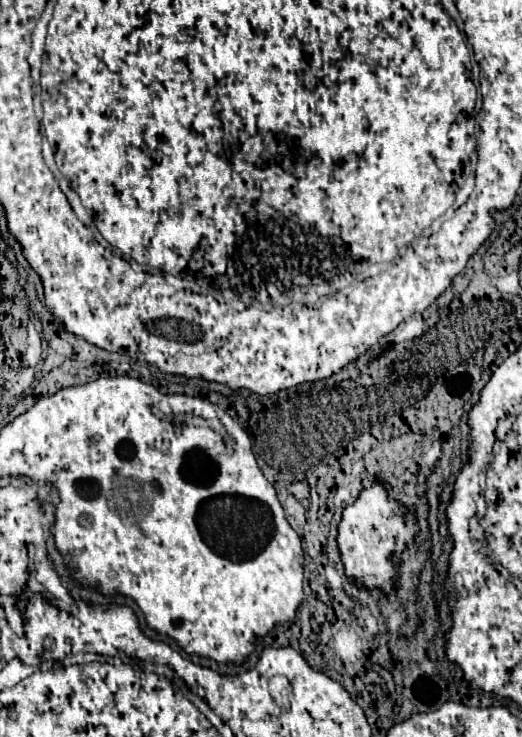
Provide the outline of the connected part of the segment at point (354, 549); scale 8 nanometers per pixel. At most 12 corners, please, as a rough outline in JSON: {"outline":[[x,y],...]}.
{"outline":[[376,477],[338,523],[338,551],[358,589],[398,591],[416,545],[416,509]]}

